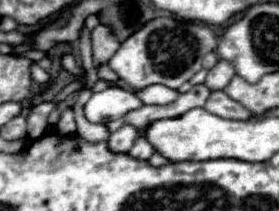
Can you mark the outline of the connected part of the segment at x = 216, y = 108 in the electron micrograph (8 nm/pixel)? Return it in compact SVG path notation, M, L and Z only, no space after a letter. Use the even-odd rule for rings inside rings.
M217 90L217 92L211 92L207 104L205 104L205 110L209 110L211 114L215 116L221 116L221 118L233 118L233 120L255 120L259 116L255 116L253 112L249 112L245 106L241 106L239 102L231 100L225 92Z

